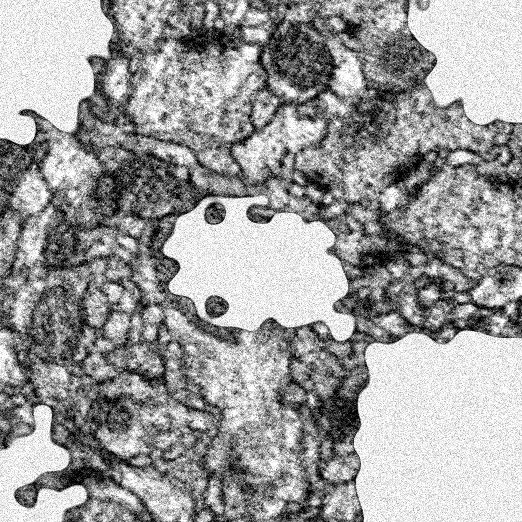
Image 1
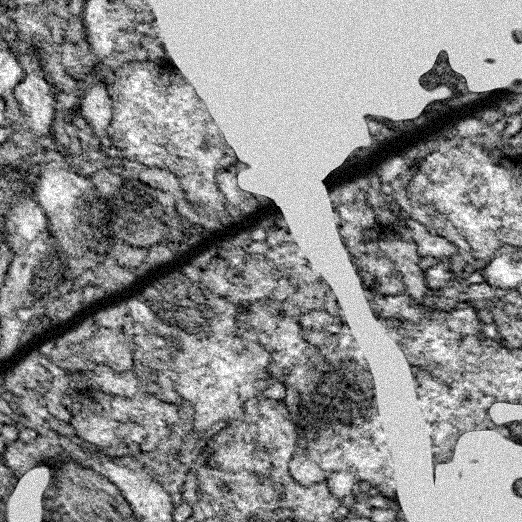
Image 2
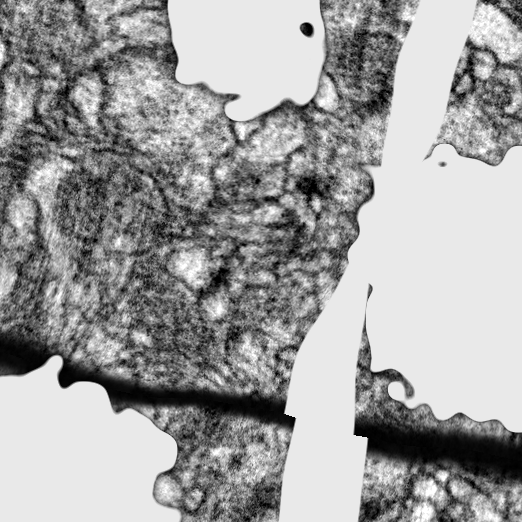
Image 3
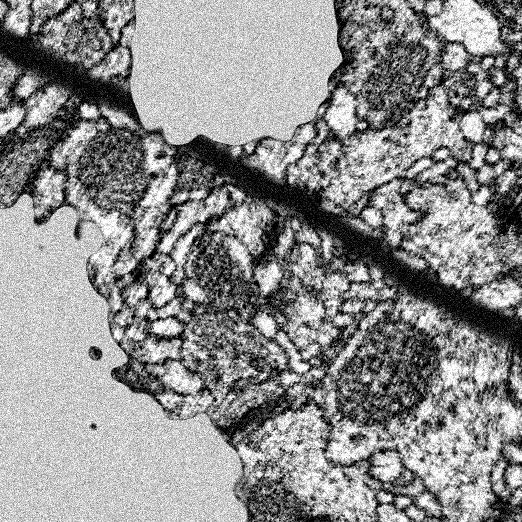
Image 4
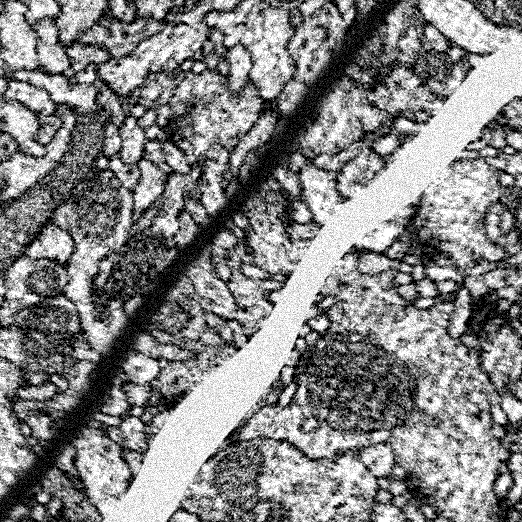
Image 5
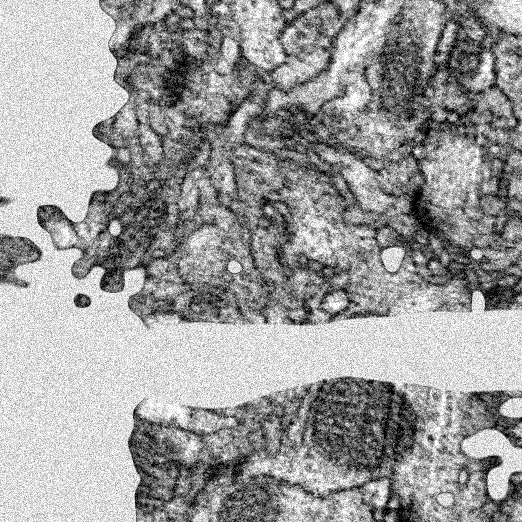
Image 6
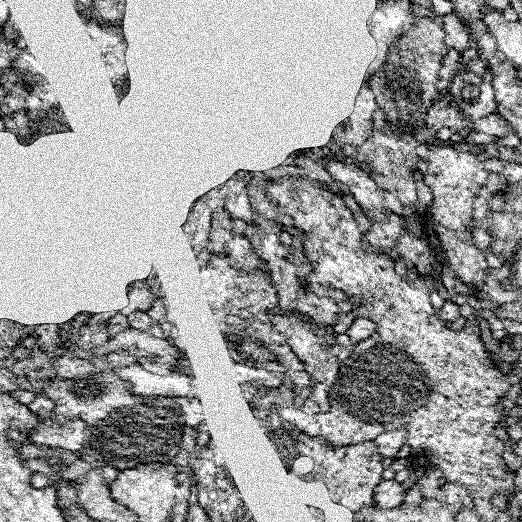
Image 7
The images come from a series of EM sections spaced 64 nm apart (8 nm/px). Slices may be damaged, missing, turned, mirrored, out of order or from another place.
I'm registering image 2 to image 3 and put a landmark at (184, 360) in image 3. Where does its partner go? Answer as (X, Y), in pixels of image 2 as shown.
(184, 336)

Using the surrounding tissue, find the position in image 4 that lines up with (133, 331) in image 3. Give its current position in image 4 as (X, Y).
(186, 283)

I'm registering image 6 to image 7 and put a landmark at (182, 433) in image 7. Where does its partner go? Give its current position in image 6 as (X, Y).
(177, 475)

